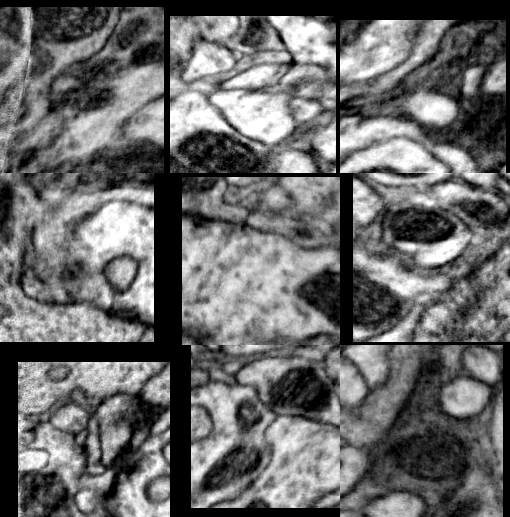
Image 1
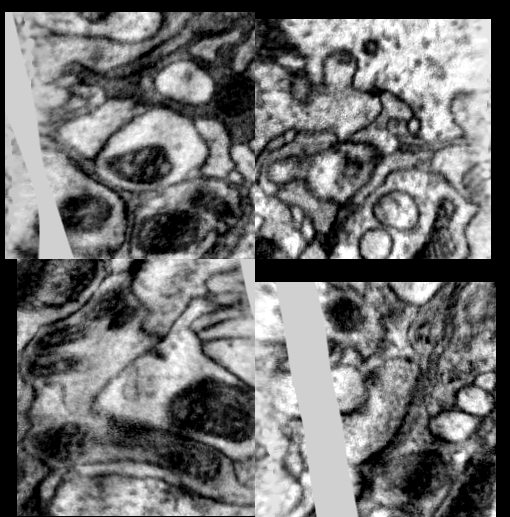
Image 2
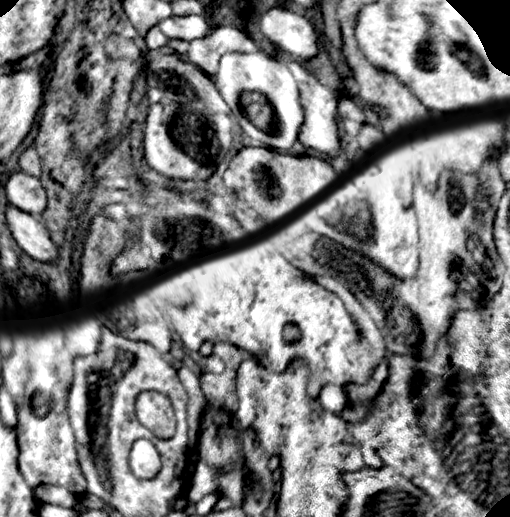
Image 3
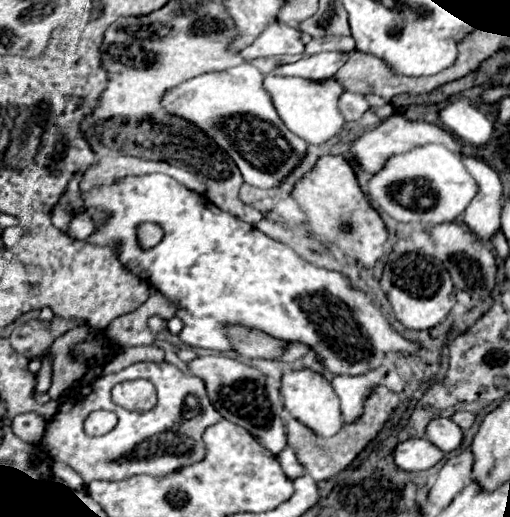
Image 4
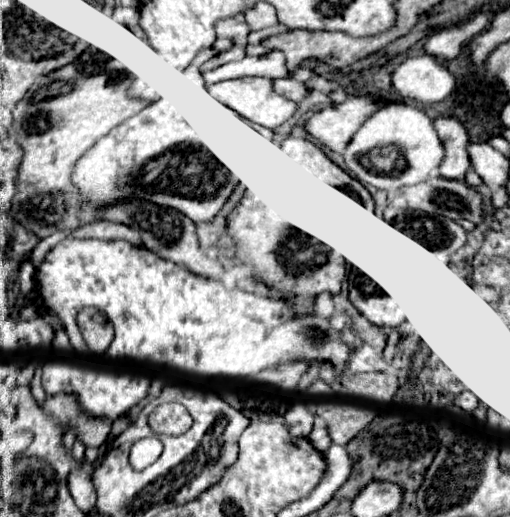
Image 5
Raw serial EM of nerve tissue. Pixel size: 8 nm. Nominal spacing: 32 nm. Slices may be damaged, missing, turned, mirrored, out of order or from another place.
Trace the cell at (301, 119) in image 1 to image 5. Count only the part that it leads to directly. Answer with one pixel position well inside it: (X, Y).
(296, 91)

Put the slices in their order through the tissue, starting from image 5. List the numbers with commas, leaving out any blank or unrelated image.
5, 2, 3, 4, 1

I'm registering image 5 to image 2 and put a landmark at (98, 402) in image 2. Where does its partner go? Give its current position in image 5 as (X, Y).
(84, 166)

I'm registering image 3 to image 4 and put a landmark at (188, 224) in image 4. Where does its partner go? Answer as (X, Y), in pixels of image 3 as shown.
(285, 296)

